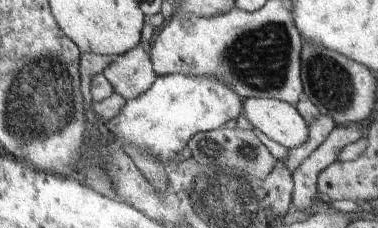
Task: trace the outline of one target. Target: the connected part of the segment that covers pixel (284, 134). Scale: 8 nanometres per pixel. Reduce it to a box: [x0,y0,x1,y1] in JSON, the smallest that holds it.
[244,98,310,149]

